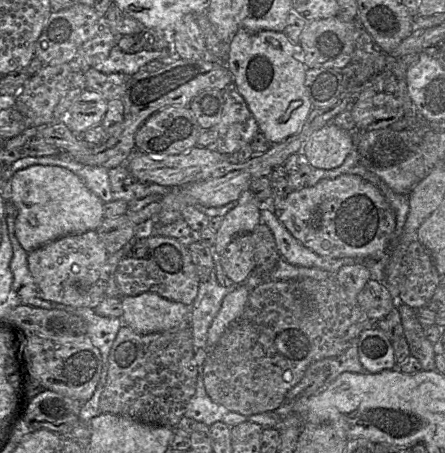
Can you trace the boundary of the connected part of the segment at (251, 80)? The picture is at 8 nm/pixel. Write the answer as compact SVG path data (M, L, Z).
M239 29L227 44L227 67L233 76L238 92L254 116L259 131L271 142L277 144L298 133L313 109L305 86L307 67L302 61L302 48L291 42L284 32L264 30L251 33Z

